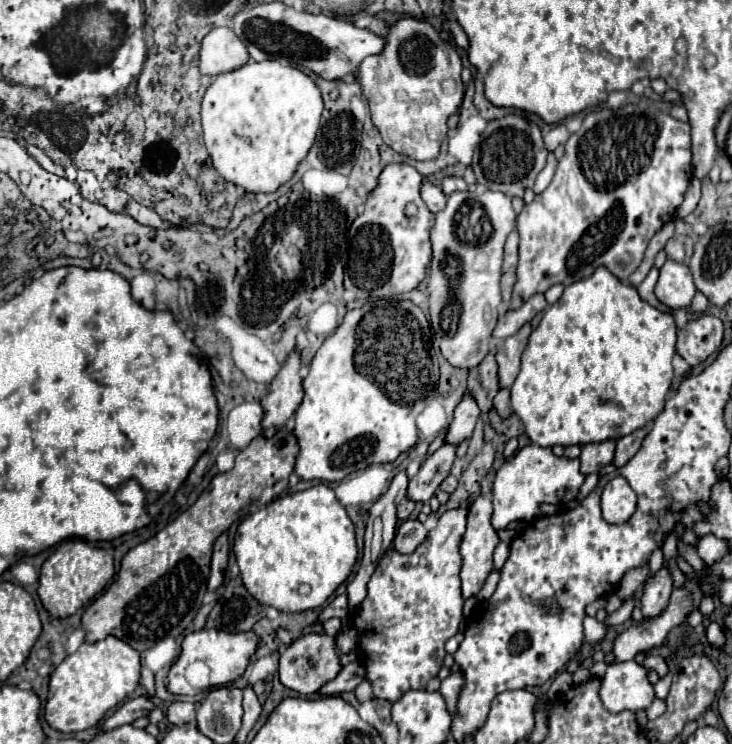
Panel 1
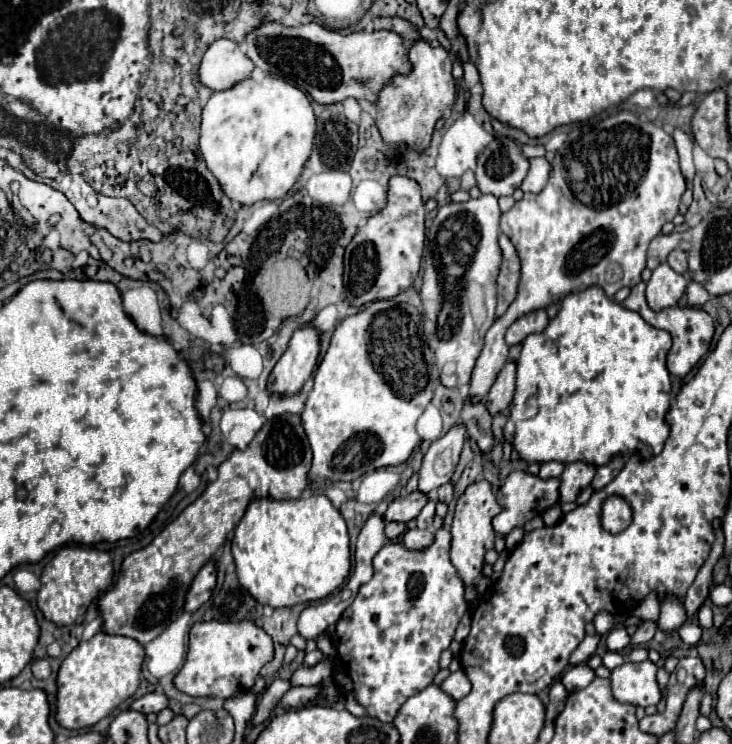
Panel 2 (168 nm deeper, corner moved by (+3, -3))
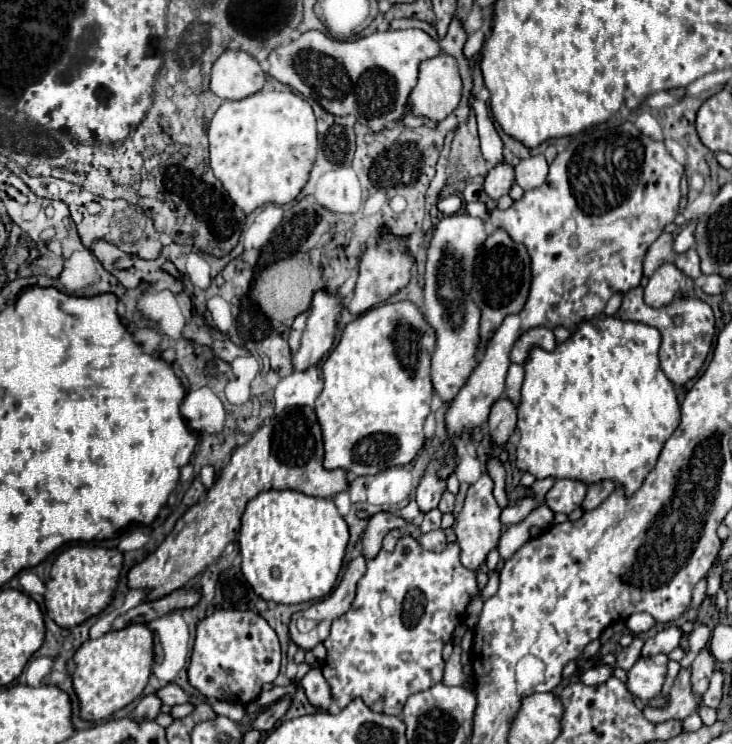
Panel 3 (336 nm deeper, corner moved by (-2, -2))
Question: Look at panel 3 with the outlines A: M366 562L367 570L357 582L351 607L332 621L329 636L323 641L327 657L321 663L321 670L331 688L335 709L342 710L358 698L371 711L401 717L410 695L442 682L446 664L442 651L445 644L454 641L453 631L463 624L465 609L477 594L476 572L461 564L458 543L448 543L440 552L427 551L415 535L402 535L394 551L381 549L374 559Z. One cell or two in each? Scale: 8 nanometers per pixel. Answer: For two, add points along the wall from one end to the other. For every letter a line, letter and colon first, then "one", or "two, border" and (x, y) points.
A: one

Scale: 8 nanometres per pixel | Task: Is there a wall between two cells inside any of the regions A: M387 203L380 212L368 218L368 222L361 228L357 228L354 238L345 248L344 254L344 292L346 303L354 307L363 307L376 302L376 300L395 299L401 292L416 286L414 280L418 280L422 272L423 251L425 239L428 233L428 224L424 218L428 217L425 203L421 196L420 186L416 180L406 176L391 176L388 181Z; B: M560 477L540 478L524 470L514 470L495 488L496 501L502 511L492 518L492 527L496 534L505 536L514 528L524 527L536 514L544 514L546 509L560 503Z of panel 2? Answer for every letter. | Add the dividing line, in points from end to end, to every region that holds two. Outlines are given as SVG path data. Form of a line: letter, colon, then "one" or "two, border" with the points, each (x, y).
A: one
B: one

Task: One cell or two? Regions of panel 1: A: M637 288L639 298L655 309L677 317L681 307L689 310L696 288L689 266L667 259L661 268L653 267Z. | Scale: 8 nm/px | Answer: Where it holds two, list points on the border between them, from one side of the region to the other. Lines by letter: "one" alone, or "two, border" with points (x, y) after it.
A: two, border (659, 269), (653, 284), (654, 296), (677, 312)

